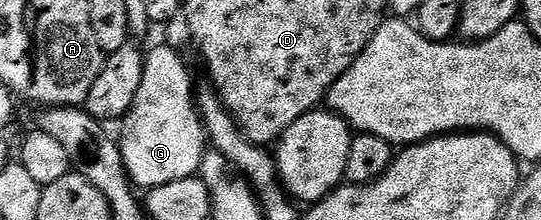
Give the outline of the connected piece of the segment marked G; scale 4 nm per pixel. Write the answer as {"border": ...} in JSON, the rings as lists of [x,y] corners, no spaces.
{"border":[[[159,43],[159,46],[146,52],[140,90],[137,91],[133,107],[119,125],[121,131],[119,137],[117,133],[117,144],[121,151],[122,162],[125,163],[128,180],[145,191],[164,186],[165,183],[196,176],[209,149],[206,130],[195,108],[195,86],[193,87],[191,83],[191,73],[179,56],[181,55],[178,50],[166,43]]]}

